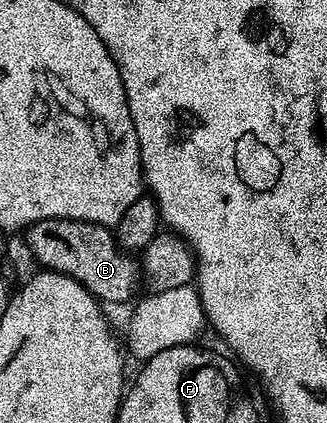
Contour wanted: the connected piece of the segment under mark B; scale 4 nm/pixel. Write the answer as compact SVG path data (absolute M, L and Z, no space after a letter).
M43 219L31 223L22 236L43 270L74 277L74 281L84 286L101 304L131 304L137 298L136 290L142 287L141 268L137 260L135 263L132 260L135 258L116 242L113 228L77 219Z

